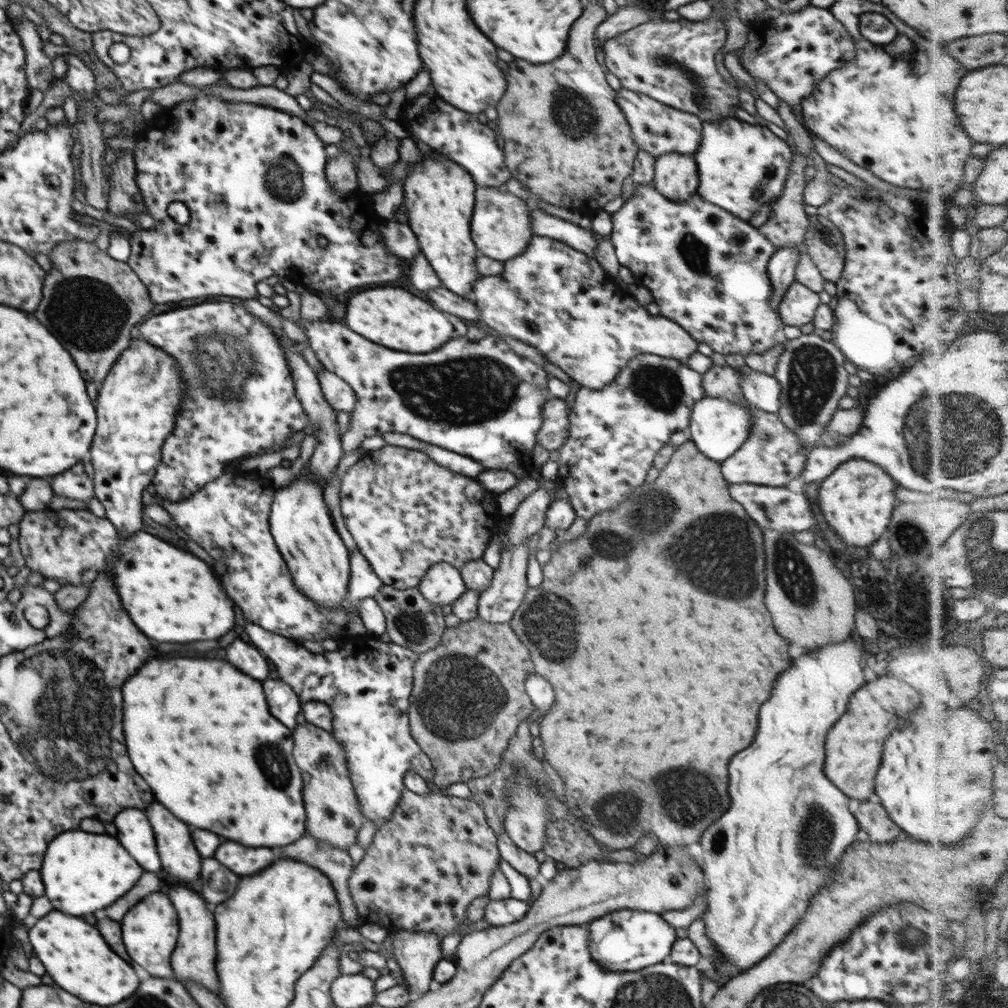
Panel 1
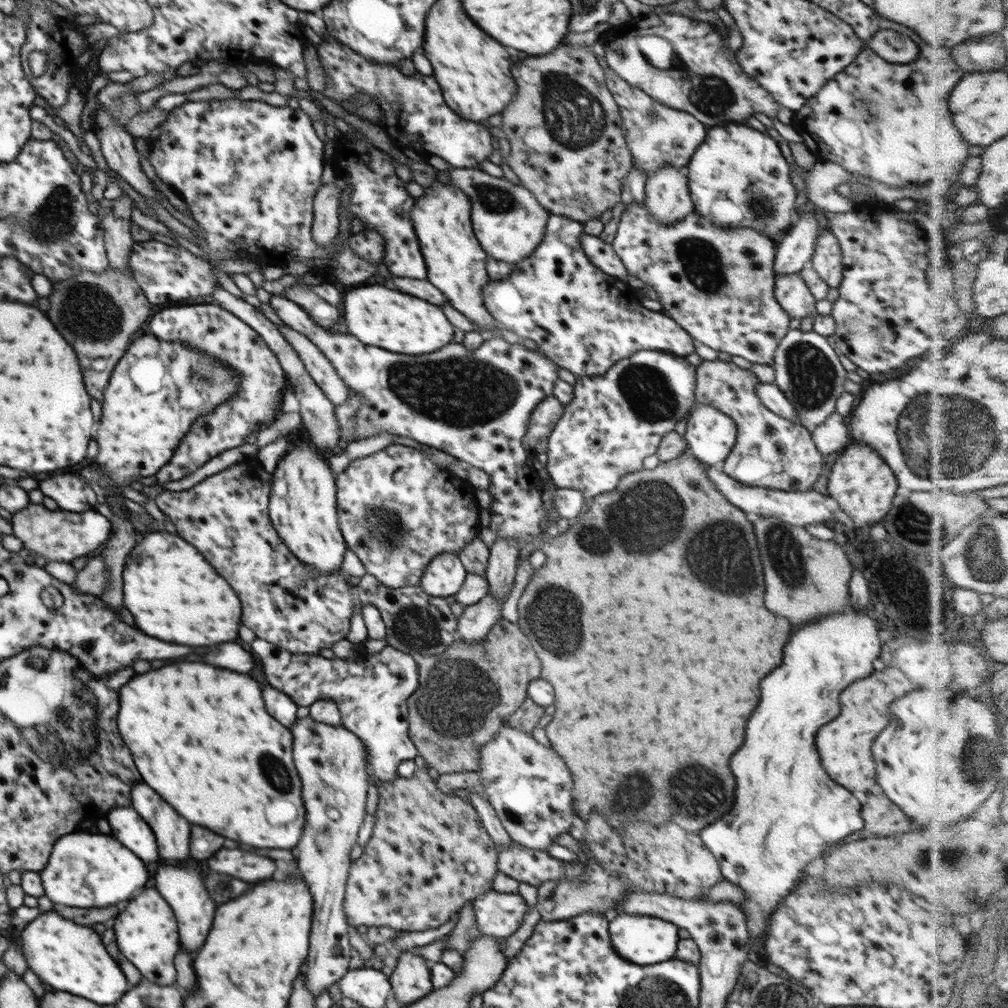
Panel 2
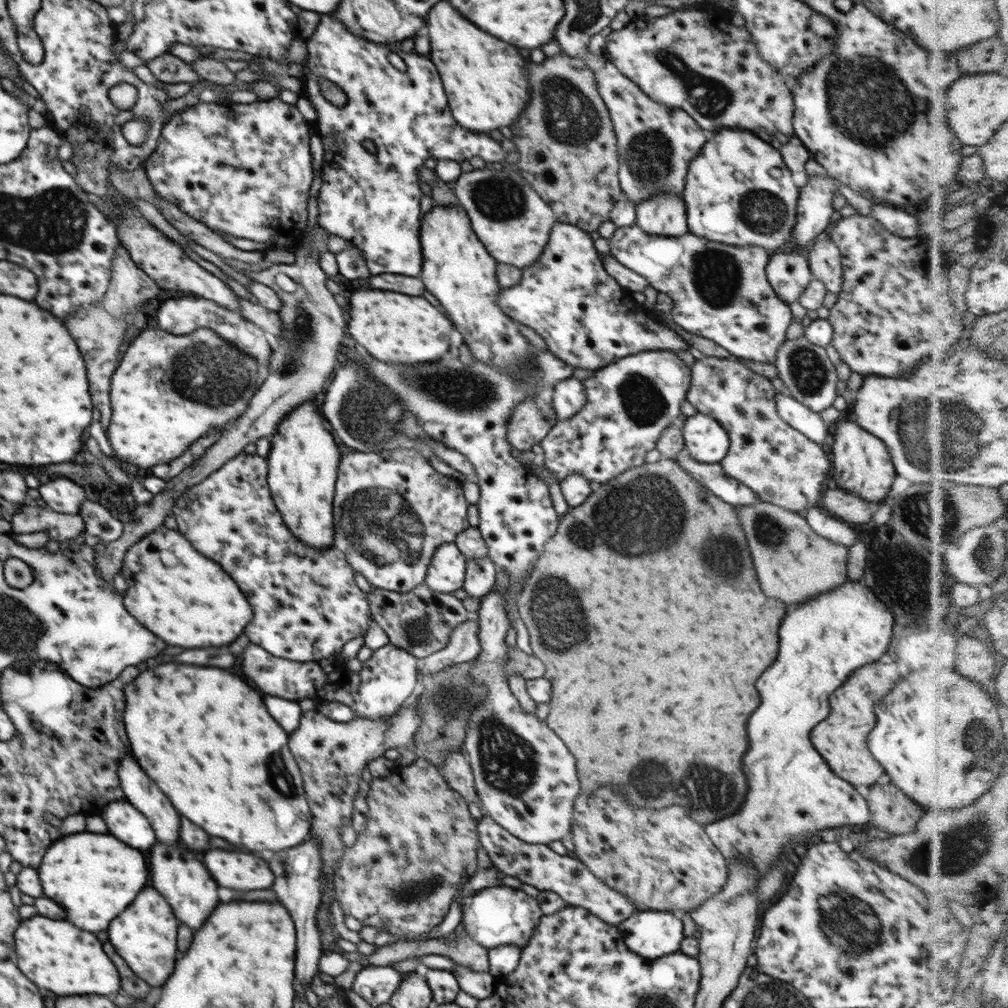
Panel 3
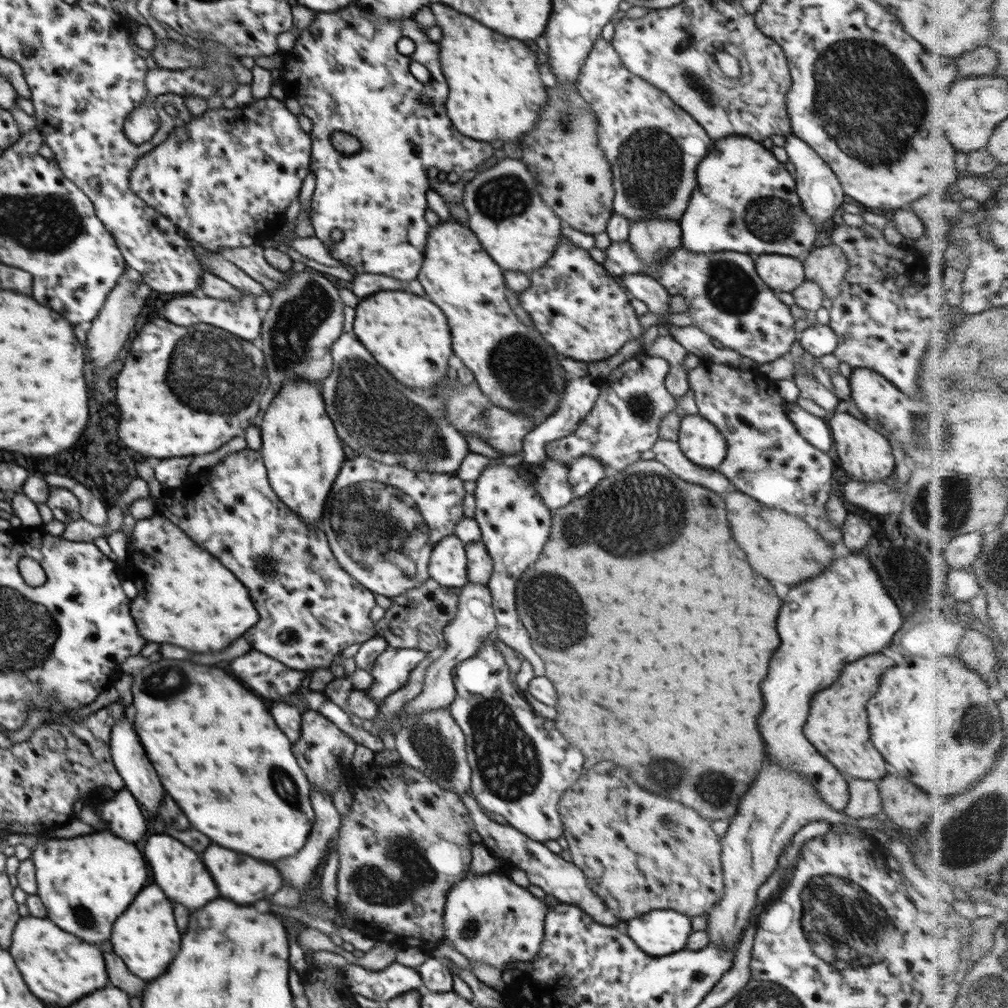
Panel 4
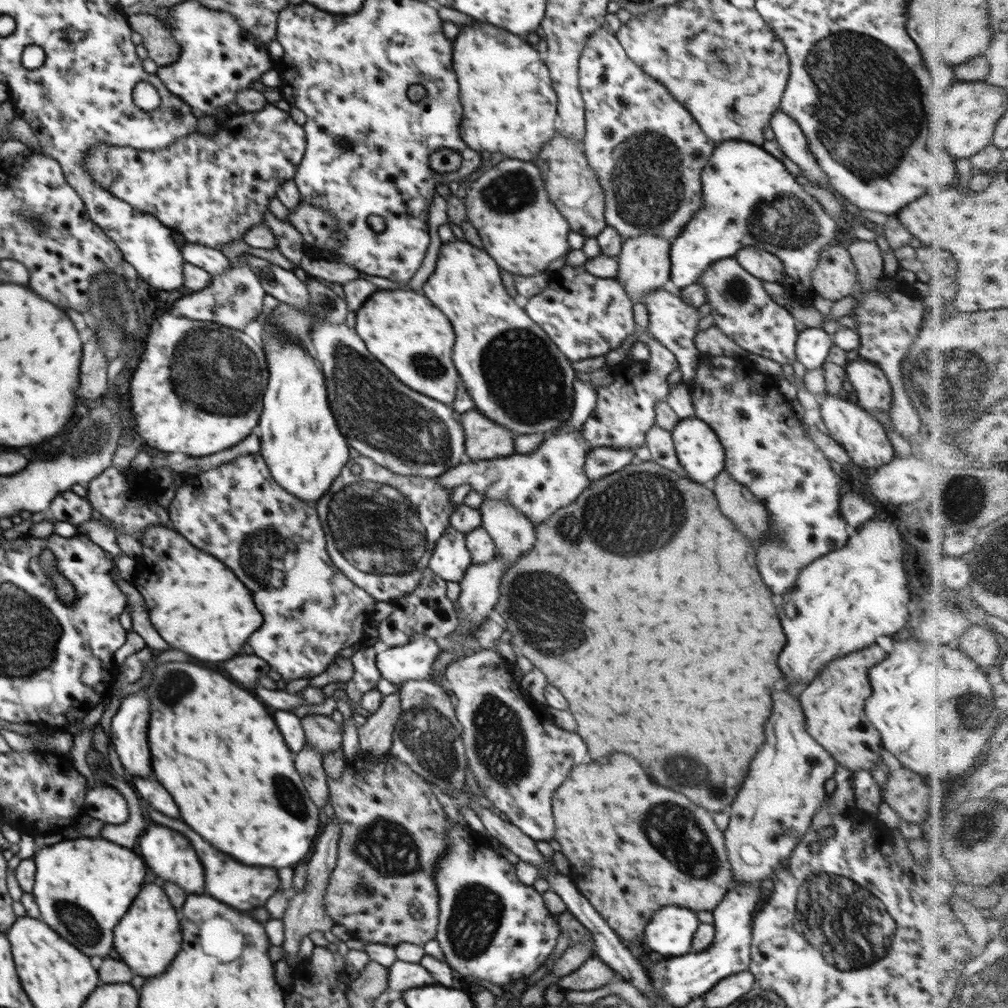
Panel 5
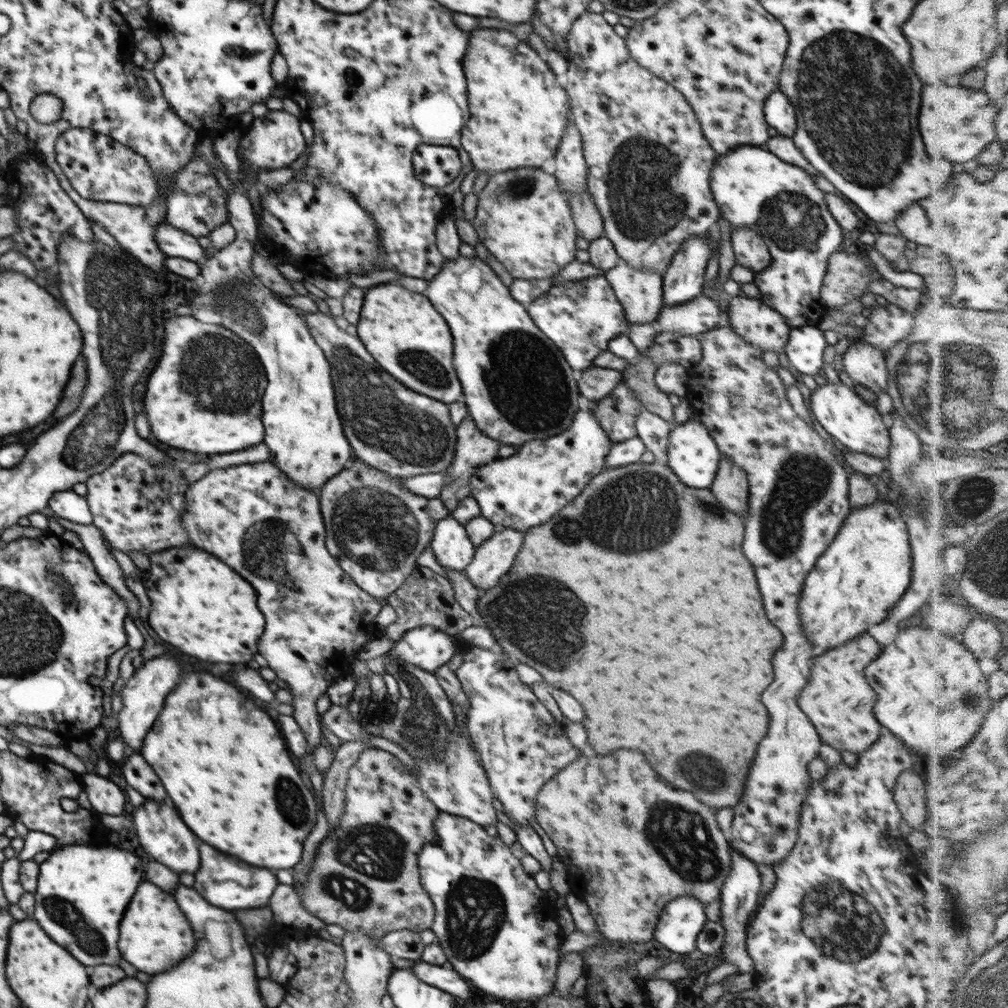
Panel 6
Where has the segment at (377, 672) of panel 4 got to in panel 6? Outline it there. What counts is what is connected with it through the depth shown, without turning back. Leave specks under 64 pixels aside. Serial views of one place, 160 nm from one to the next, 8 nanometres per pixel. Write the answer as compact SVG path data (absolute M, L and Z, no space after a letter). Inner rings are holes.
M419 627L407 631L391 648L391 656L434 673L457 652L456 636L433 627Z

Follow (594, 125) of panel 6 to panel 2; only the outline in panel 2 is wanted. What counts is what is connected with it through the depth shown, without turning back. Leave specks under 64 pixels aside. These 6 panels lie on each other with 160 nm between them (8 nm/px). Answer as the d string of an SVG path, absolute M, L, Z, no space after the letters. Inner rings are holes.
M611 68L604 72L605 84L618 104L619 117L624 124L626 144L630 148L634 167L644 171L647 178L664 165L685 169L694 152L703 144L708 128L688 112L668 108L652 100L642 90L630 87Z

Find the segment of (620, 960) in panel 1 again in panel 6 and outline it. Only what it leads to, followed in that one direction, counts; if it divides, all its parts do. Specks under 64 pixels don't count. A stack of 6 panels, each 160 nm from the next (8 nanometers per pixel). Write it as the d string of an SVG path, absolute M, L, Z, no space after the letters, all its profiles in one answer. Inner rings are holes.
M682 896L666 903L655 926L653 943L662 950L689 954L696 950L697 936L708 922L705 905L692 896Z

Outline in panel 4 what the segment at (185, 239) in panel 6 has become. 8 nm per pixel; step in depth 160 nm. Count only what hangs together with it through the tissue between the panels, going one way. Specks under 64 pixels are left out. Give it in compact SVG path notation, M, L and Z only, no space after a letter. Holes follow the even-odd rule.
M212 251L211 255L203 256L196 253L197 255L204 264L208 264L212 268L212 273L232 284L241 292L253 294L256 297L264 296L264 294L268 293L259 282L256 282L256 280L248 276L243 270L240 270L232 261L226 260L218 252L213 252L213 255Z

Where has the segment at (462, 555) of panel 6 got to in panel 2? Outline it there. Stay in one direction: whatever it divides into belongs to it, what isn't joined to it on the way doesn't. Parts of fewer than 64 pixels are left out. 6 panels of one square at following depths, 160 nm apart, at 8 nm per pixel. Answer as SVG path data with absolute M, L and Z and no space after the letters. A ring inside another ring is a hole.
M443 552L430 561L419 586L430 596L446 599L462 589L468 574L458 555Z

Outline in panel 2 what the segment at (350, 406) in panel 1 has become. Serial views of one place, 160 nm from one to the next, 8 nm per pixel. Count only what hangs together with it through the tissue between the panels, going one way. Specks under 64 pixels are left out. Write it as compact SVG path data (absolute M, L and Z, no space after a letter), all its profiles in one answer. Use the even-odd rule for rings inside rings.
M286 324L278 328L298 353L308 374L332 401L332 404L335 406L344 404L348 400L350 388L337 375L336 369L332 367L332 363L322 354L322 351L309 338Z

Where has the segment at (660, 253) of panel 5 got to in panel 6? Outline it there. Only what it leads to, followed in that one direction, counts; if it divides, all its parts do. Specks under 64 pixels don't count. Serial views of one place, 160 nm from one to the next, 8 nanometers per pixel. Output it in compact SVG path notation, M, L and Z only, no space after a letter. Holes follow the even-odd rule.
M620 262L604 274L625 308L629 326L638 323L656 324L663 299L663 275L644 269L634 269Z

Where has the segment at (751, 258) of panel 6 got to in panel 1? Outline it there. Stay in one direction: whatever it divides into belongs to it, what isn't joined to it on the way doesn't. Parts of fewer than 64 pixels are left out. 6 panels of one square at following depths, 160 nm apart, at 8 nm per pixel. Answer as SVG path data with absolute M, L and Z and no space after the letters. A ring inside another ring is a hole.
M794 281L785 292L778 313L784 325L800 327L813 322L816 309L820 305L817 292Z

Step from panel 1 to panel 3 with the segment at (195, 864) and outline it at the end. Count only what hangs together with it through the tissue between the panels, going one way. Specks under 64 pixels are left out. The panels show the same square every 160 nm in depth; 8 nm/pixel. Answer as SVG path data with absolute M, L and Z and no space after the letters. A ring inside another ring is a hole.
M127 749L127 754L123 756L117 775L119 776L121 787L125 794L125 800L142 812L143 815L146 815L146 818L155 830L157 842L176 844L176 842L180 840L180 816L178 816L176 810L172 808L172 804L170 804L170 800L166 798L166 794L160 792L158 786L148 778L145 772L142 772L142 768L140 768L140 765L137 763L131 749Z

